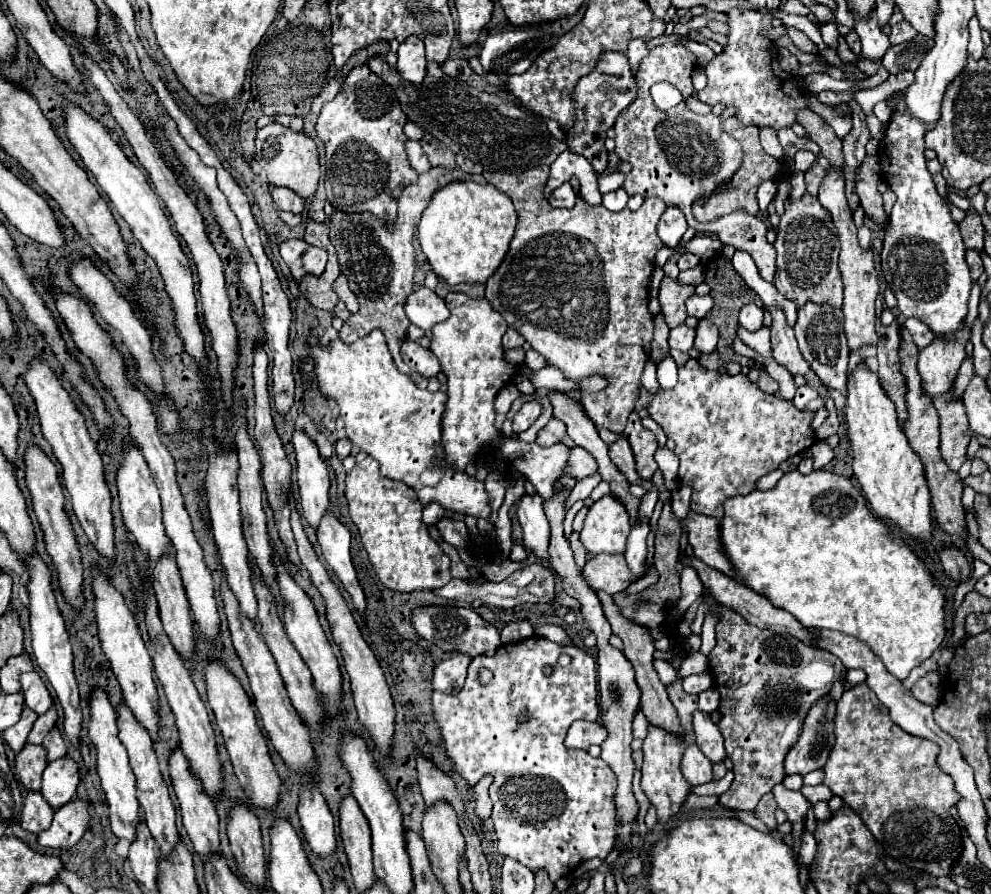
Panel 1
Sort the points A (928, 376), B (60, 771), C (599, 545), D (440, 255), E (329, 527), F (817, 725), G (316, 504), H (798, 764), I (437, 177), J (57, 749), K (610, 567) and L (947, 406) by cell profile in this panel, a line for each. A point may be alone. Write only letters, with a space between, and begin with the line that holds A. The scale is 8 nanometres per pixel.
A
B
C
D
E
F H
G
I
J
K
L

